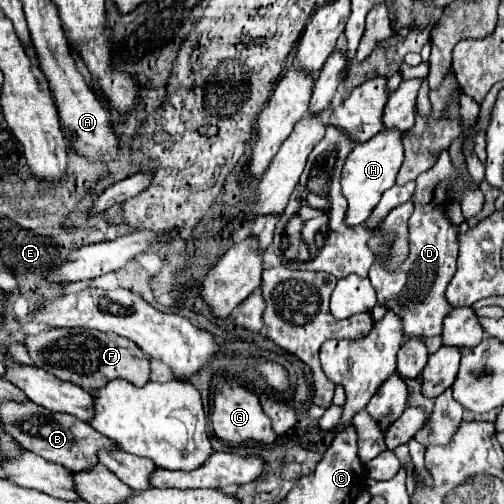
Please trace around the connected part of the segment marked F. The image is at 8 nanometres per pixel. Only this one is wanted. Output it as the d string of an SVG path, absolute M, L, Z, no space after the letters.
M47 328L35 336L27 336L25 346L37 368L43 368L57 378L73 382L89 392L101 390L115 378L129 380L135 386L145 386L149 382L149 358L135 342L117 334L103 334L99 330L85 328Z

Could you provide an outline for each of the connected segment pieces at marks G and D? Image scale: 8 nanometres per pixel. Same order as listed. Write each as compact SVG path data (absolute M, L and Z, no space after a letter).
M237 382L217 384L213 406L215 408L211 412L211 422L213 422L213 432L217 438L223 438L231 444L241 444L245 440L257 440L257 442L271 444L277 438L277 434L271 428L267 414L263 412L263 408L259 404L259 398L249 388L237 384Z
M447 150L439 154L439 160L435 166L427 172L423 172L417 178L415 188L415 210L409 218L409 256L399 270L385 270L381 262L377 262L375 268L369 270L369 280L377 292L377 300L385 302L387 308L395 310L403 318L403 332L411 336L439 336L443 330L443 320L453 310L453 306L445 300L445 288L451 280L451 274L455 274L455 262L457 262L457 226L453 226L447 216L437 210L437 206L443 206L449 202L449 186L455 178L455 170L451 166Z

